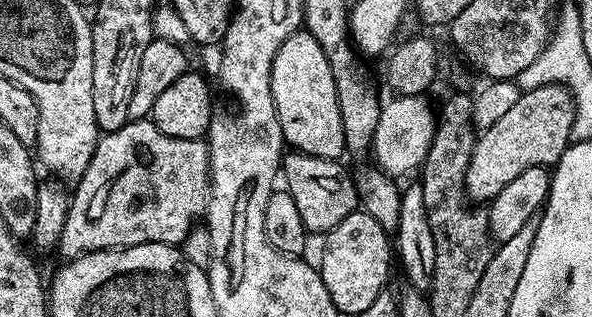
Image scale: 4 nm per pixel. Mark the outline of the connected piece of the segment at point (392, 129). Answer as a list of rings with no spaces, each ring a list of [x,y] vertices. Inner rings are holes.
[[[394,96],[393,101],[386,100],[381,107],[379,115],[379,123],[375,127],[375,135],[373,136],[373,147],[371,156],[374,157],[376,168],[381,172],[389,174],[394,179],[402,179],[408,173],[416,174],[420,170],[421,165],[427,159],[427,151],[431,147],[431,139],[437,130],[438,118],[435,116],[435,109],[425,102],[424,96],[419,97],[398,97]]]

